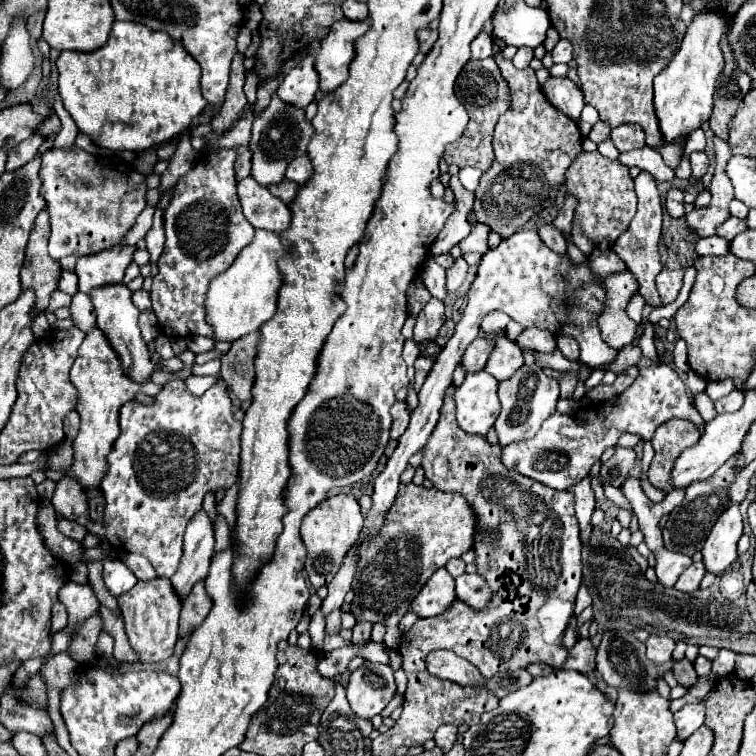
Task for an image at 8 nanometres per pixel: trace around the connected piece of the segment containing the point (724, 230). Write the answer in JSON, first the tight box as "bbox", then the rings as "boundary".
{"bbox":[716,218,748,240],"boundary":[[[728,218],[724,224],[720,224],[718,226],[718,230],[716,230],[716,234],[718,236],[722,236],[722,238],[728,238],[728,240],[732,240],[736,234],[740,234],[740,232],[744,232],[748,226],[746,226],[746,220],[736,220],[736,218]]]}

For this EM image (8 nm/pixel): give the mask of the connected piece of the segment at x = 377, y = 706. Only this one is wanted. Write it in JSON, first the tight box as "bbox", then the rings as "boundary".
{"bbox":[346,662,394,720],"boundary":[[[364,662],[364,666],[350,674],[346,698],[358,718],[370,720],[384,710],[394,692],[394,672],[386,664]]]}

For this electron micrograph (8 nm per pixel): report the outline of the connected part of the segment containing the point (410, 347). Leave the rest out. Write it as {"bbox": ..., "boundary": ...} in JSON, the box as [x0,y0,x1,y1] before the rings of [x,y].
{"bbox":[404,340,420,366],"boundary":[[[406,340],[406,344],[404,344],[404,360],[406,360],[406,364],[414,366],[418,356],[420,356],[420,350],[416,348],[416,342],[414,340]]]}

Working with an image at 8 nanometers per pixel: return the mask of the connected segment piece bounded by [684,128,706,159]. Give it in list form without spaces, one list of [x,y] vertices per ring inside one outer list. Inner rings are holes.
[[[698,128],[698,130],[694,130],[694,132],[688,136],[686,146],[684,146],[684,155],[689,159],[690,154],[692,154],[694,150],[704,150],[704,148],[706,148],[706,138],[704,138],[702,128]]]

